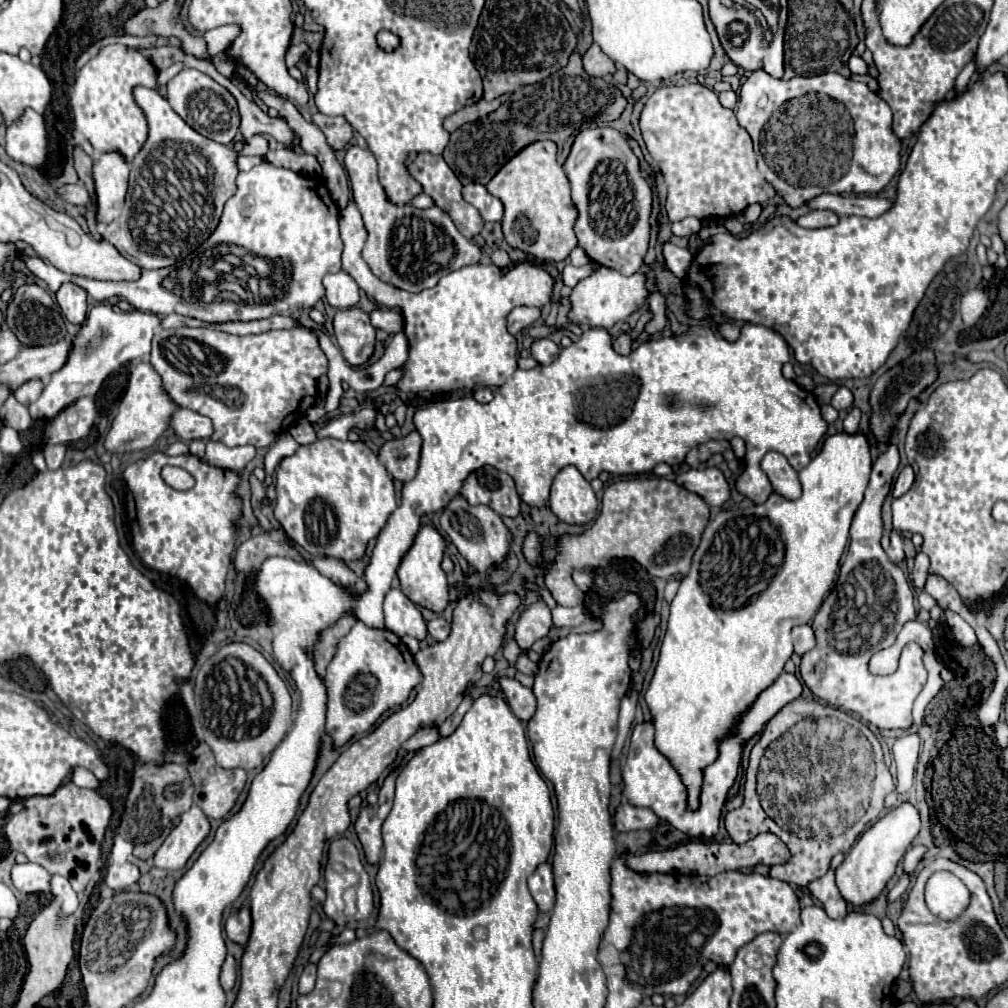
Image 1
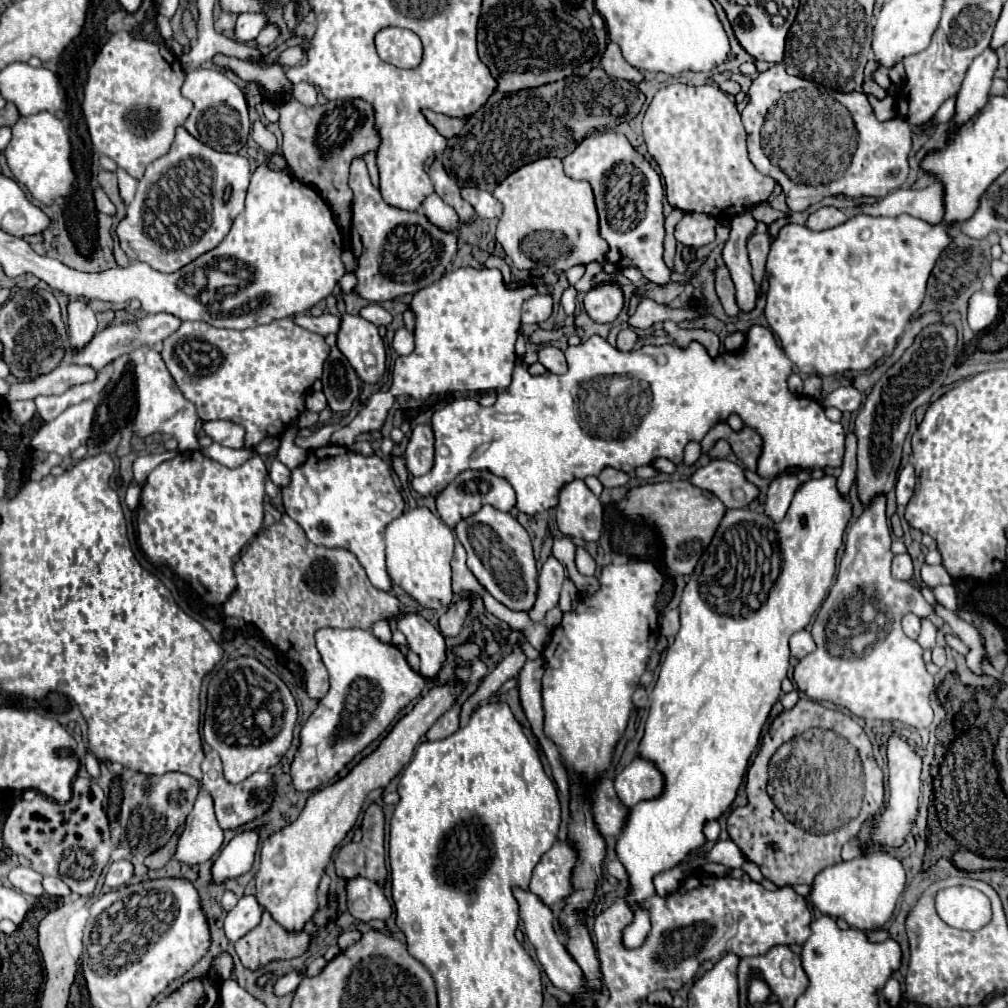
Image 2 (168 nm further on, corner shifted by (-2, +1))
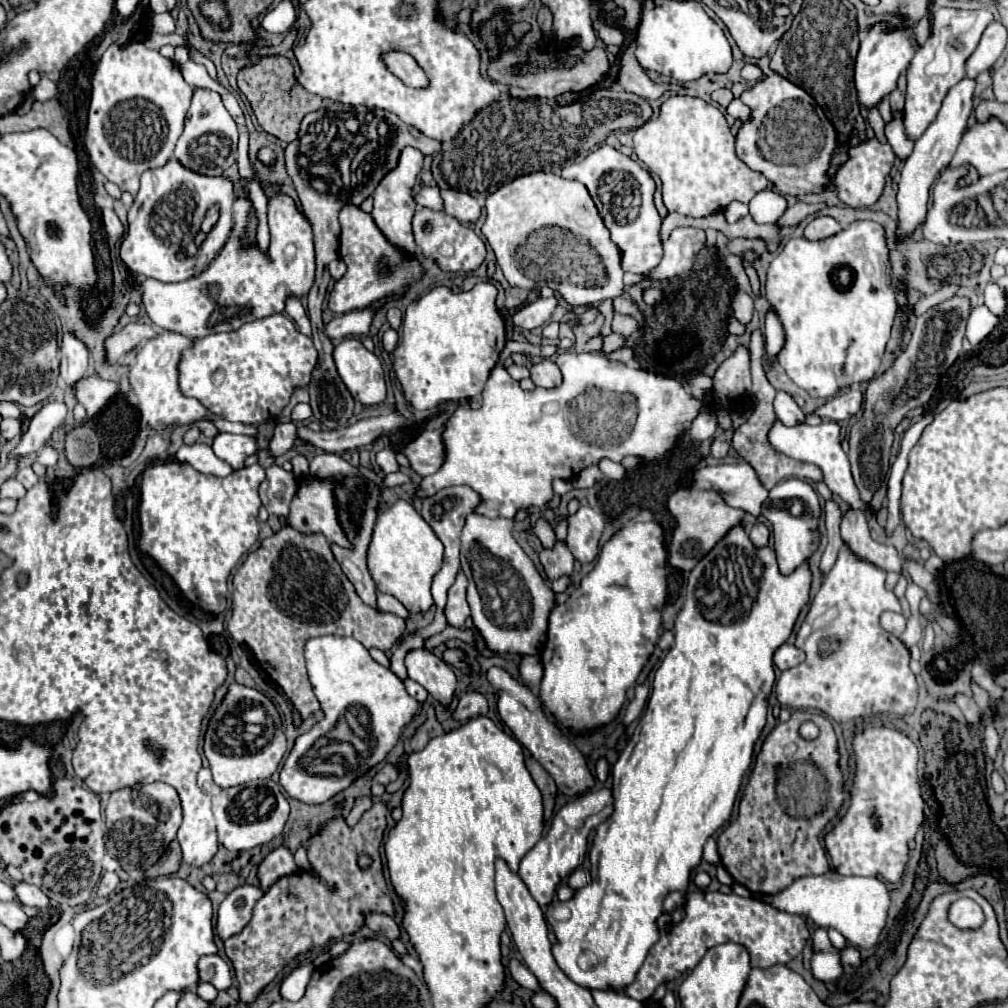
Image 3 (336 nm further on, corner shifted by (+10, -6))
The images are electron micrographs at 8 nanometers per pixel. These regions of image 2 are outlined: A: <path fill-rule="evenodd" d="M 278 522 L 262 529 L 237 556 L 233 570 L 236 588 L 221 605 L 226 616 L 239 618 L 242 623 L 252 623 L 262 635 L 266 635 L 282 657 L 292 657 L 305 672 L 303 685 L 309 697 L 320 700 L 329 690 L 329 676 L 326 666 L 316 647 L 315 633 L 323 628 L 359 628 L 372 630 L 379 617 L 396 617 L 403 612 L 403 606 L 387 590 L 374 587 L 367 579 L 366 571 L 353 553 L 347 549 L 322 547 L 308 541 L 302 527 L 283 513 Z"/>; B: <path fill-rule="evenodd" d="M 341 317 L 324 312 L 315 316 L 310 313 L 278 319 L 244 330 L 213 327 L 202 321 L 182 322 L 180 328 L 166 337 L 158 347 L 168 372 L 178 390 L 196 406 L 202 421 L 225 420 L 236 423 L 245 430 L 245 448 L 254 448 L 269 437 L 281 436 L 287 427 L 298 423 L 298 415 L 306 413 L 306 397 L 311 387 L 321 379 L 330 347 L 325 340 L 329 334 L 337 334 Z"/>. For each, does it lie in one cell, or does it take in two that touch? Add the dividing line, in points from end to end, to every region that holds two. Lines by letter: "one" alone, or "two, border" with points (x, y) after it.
A: one
B: two, border (292, 317), (296, 324), (317, 332), (325, 338)

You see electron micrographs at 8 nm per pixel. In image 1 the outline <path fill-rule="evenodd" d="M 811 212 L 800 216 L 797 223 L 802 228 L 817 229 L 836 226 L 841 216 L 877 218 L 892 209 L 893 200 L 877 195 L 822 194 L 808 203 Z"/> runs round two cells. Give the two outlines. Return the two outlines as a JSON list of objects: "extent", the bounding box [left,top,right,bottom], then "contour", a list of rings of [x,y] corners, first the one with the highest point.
[{"extent":[808,194,893,218],"contour":[[[822,194],[808,203],[809,208],[832,210],[837,216],[861,216],[866,218],[877,218],[892,209],[893,200],[881,198],[877,195],[835,195]]]},{"extent":[797,209,839,229],"contour":[[[811,209],[810,213],[800,216],[800,218],[797,220],[797,223],[802,228],[817,229],[836,226],[838,221],[839,216],[832,212],[832,210]]]}]

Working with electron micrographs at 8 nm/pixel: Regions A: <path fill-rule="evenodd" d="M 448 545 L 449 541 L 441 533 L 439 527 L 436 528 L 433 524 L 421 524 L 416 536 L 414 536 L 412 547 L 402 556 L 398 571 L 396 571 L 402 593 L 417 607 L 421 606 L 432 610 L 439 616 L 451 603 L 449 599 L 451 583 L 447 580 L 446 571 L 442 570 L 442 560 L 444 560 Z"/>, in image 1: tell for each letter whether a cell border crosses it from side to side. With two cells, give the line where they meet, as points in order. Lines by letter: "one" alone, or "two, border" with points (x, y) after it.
A: one

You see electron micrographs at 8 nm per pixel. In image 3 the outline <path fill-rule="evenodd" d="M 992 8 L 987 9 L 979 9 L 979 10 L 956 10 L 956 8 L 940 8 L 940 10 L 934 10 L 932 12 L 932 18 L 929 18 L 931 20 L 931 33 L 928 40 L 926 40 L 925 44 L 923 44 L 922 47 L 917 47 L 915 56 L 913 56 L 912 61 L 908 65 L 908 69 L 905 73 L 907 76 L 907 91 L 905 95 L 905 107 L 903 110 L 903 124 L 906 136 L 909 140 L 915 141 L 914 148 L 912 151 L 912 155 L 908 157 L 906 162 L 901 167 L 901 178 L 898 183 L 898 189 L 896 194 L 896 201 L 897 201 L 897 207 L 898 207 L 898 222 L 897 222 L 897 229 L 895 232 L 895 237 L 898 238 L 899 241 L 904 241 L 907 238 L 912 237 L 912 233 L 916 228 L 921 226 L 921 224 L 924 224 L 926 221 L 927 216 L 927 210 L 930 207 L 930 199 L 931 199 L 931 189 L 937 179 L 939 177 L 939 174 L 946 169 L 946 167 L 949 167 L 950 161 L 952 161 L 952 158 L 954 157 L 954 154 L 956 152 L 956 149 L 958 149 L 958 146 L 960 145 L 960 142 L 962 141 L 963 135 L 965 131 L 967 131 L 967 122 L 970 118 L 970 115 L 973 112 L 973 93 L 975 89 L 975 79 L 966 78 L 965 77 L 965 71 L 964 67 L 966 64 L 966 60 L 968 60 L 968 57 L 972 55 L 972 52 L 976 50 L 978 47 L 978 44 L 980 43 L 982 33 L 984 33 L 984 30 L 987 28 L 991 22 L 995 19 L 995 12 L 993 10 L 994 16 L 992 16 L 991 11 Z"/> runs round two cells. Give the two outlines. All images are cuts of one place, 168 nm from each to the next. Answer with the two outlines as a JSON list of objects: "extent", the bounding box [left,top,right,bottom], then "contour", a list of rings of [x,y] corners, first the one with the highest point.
[{"extent":[902,7,995,141],"contour":[[[990,7],[979,10],[940,8],[940,10],[934,10],[934,12],[932,12],[932,18],[929,18],[931,20],[930,37],[922,47],[917,47],[915,56],[913,56],[905,73],[908,83],[902,119],[905,133],[909,140],[916,141],[923,136],[924,132],[930,127],[930,124],[938,117],[942,101],[944,101],[944,98],[948,95],[949,90],[965,78],[964,67],[966,60],[968,60],[968,57],[970,57],[972,52],[978,47],[984,30],[995,19],[995,12],[993,10],[994,16],[992,16],[992,12],[990,12],[991,9]]]},{"extent":[895,78,975,241],"contour":[[[964,78],[949,90],[942,101],[938,117],[930,124],[920,139],[915,141],[912,155],[901,167],[901,178],[898,183],[896,201],[898,207],[898,222],[895,237],[904,241],[912,237],[916,228],[926,221],[927,210],[930,207],[931,189],[939,174],[949,167],[956,149],[962,141],[967,122],[973,112],[973,93],[975,79]]]}]

